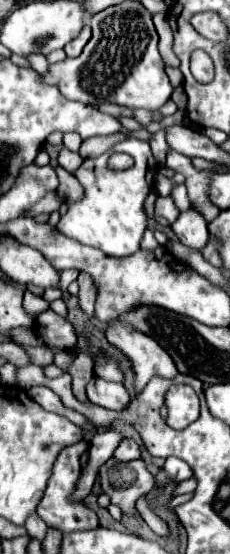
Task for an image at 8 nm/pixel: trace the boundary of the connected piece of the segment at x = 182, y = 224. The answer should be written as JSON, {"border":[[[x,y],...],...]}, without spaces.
{"border":[[[194,207],[190,211],[182,213],[172,223],[172,231],[176,233],[178,241],[184,247],[190,247],[194,251],[204,249],[208,243],[208,223],[204,221],[204,217]]]}

